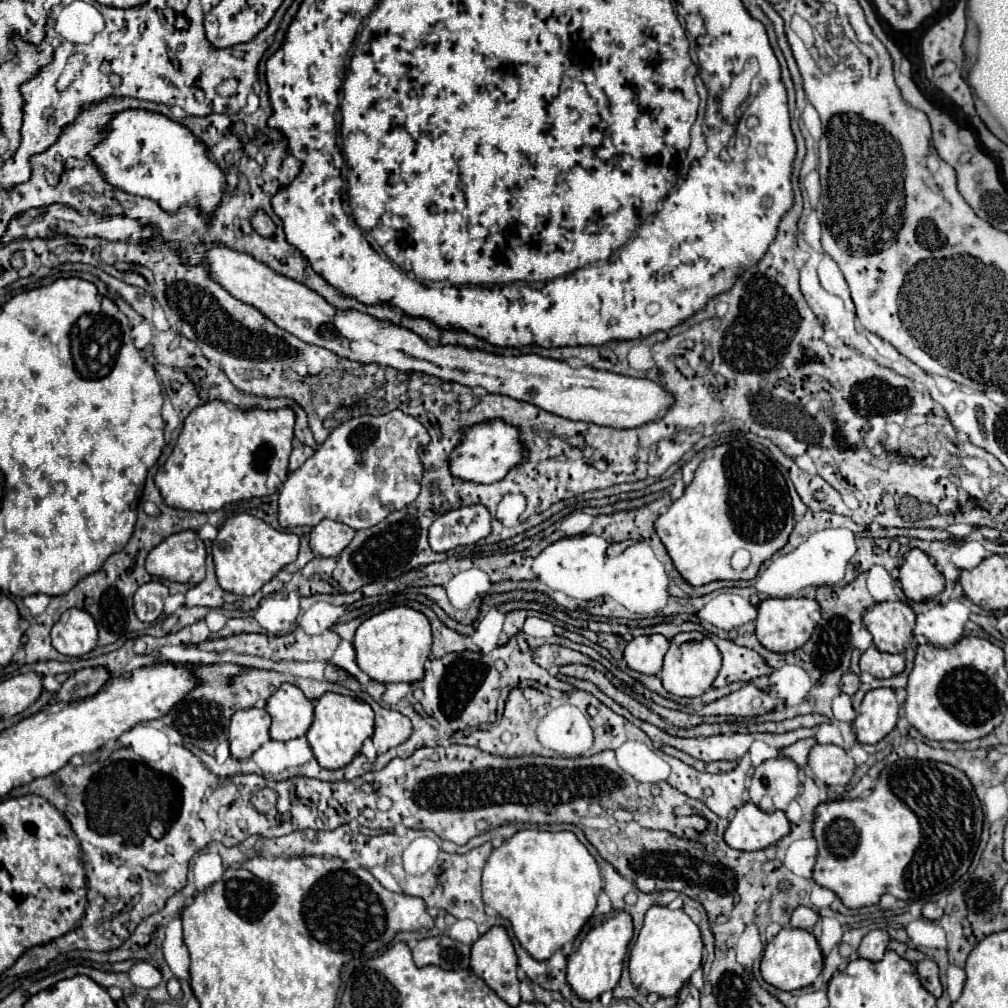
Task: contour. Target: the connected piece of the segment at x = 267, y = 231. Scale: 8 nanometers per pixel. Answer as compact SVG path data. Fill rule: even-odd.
M258 211L254 217L252 217L252 227L262 235L262 237L274 237L276 233L276 225L272 223L272 219L264 213L264 211Z

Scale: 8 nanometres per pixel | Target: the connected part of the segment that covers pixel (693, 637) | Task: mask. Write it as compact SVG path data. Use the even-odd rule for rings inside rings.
M692 631L692 633L678 633L670 641L670 649L664 657L664 667L662 667L662 687L676 695L676 697L698 697L702 695L708 687L712 687L718 671L720 671L720 651L718 647L702 633Z

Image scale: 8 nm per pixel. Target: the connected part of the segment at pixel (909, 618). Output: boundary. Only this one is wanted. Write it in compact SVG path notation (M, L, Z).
M902 601L876 603L864 615L864 625L874 635L874 647L886 653L904 651L906 643L912 639L914 623L914 611Z

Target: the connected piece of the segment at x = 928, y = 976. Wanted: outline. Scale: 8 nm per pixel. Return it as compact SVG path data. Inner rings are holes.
M922 959L920 963L916 963L916 971L918 971L920 983L934 997L940 997L942 995L942 985L940 985L940 979L938 979L938 965L932 959Z

